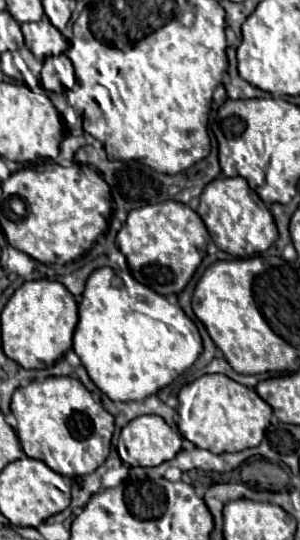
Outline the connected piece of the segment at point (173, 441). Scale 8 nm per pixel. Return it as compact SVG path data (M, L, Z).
M145 415L121 429L117 452L130 467L155 467L171 461L181 451L181 435L165 419Z

